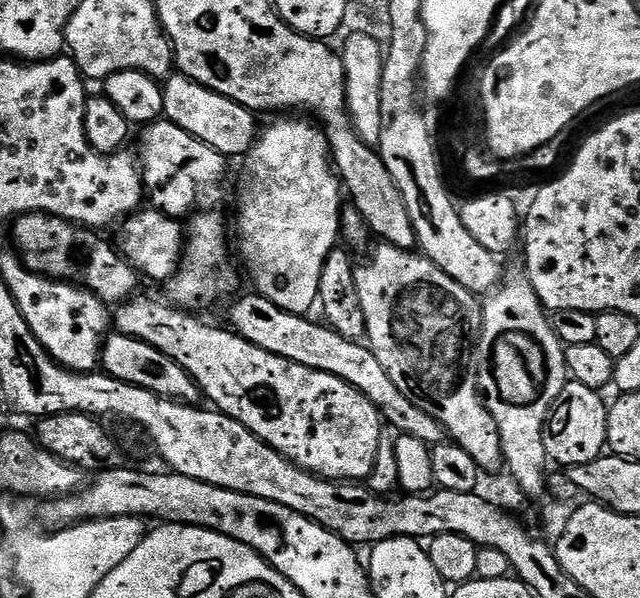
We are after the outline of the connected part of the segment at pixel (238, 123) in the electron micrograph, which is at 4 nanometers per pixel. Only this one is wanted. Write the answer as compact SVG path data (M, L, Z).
M182 74L166 77L163 84L163 116L228 158L245 157L257 139L256 113Z

